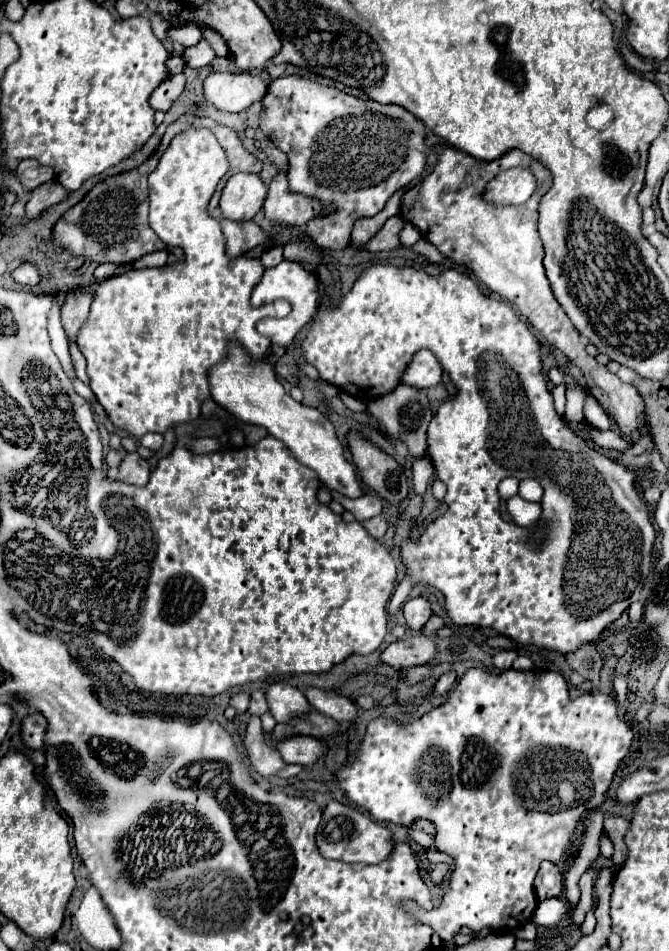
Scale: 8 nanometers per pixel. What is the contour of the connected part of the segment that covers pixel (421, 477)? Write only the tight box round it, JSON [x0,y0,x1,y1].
[412,456,434,496]

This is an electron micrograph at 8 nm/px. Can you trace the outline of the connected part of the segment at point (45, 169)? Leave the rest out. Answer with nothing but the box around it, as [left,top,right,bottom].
[16,160,54,190]

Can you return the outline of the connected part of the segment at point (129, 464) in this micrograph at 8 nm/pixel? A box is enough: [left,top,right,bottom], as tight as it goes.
[116,452,150,486]

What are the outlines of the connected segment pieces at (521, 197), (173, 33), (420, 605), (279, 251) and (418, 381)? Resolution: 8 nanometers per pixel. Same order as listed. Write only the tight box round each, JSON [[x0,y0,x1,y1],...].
[[484,168,536,204],[168,24,203,47],[402,596,432,630],[262,246,283,268],[402,350,442,390]]

